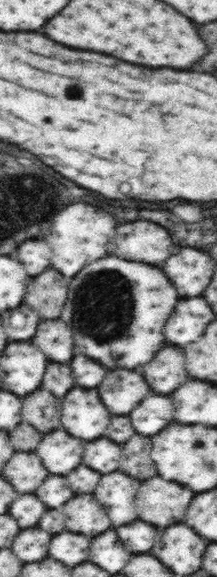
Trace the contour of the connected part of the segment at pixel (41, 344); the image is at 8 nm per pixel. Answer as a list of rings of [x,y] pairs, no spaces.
[[[48,320],[38,326],[36,336],[32,342],[46,354],[52,362],[70,362],[72,360],[72,348],[74,348],[74,334],[62,320]]]

